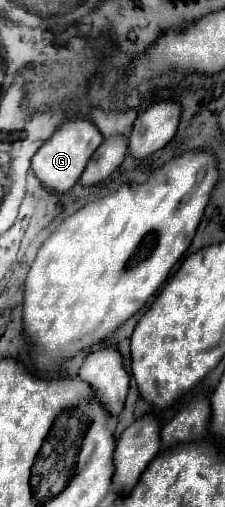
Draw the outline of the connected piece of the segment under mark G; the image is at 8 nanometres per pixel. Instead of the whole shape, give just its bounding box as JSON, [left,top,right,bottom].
[31,117,103,193]

